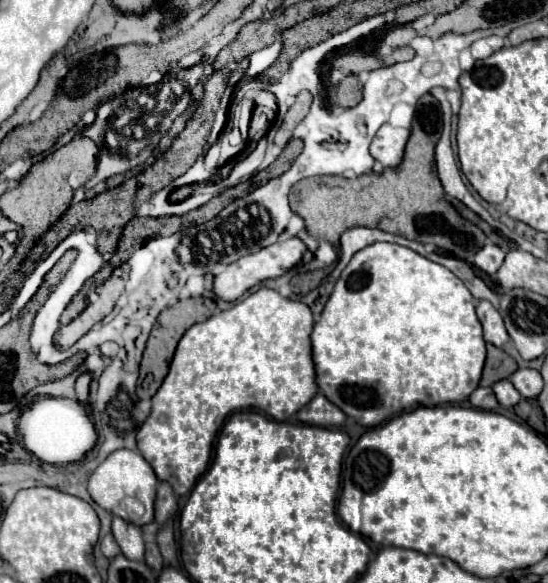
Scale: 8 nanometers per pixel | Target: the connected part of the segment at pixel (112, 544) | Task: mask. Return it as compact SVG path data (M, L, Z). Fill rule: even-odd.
M107 533L107 535L101 539L99 545L101 545L101 553L103 553L107 559L113 559L115 555L121 553L121 549L119 549L119 545L117 545L117 541L113 539L111 533Z

